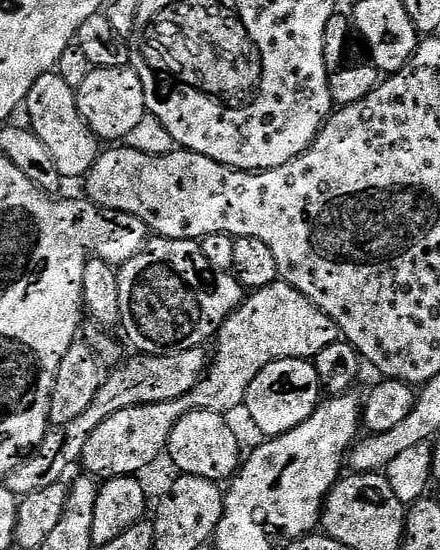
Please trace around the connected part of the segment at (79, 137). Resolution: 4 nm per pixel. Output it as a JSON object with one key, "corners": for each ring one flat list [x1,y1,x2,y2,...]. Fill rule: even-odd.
{"corners":[[51,72,40,76,36,84,28,92,24,103,24,111,30,117,29,129,34,132,41,143,48,148,53,163,63,180,70,178,85,179,90,169,96,164,100,153,100,139,88,128,84,116,80,116,78,95,75,87,70,86,66,78,61,78,58,72]]}

